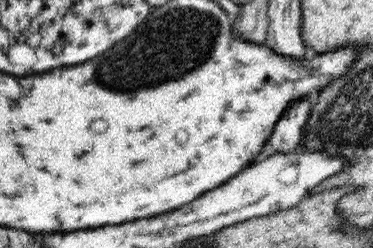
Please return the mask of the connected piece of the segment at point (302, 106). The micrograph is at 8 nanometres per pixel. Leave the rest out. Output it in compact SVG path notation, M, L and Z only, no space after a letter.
M301 98L287 112L283 112L283 118L279 118L279 124L275 124L271 134L271 146L283 152L295 150L295 146L301 146L303 142L303 128L309 120L311 112L311 98Z

